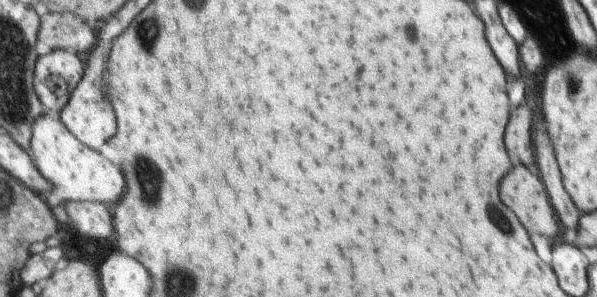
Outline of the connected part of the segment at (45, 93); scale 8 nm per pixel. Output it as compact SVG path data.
M55 49L40 55L36 62L35 88L41 102L61 114L77 85L84 79L86 66L73 50Z

